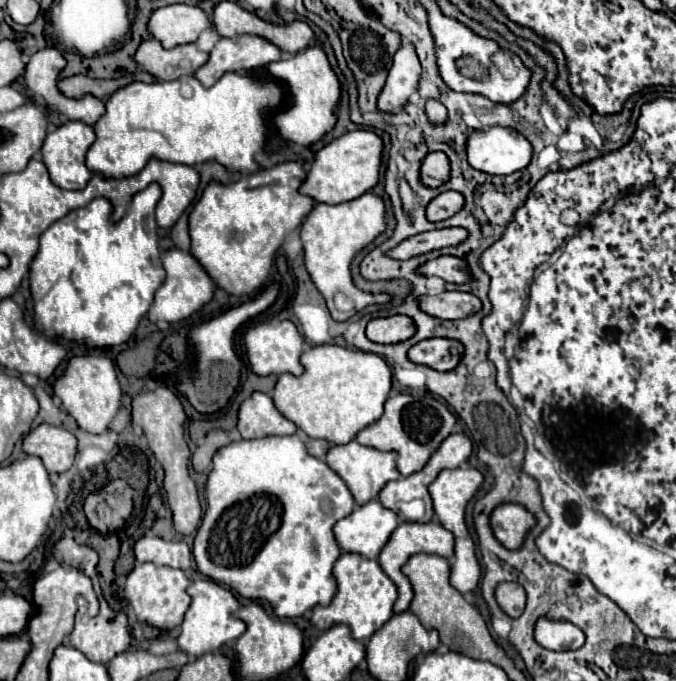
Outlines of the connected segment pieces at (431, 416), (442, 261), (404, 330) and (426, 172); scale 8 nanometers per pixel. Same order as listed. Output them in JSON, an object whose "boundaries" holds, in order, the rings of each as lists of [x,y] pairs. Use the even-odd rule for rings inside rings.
{"boundaries":[[[[417,391],[417,393],[399,393],[397,397],[391,397],[385,401],[385,413],[377,423],[367,425],[357,433],[357,441],[361,445],[369,445],[383,451],[395,451],[397,453],[397,469],[401,475],[411,475],[423,469],[423,465],[429,461],[431,453],[441,445],[443,437],[451,435],[451,429],[455,425],[455,417],[449,413],[449,409],[437,401],[429,391]]],[[[441,255],[431,261],[425,261],[415,271],[423,277],[441,277],[447,283],[465,283],[469,277],[463,261],[449,255]]],[[[391,315],[391,317],[377,317],[371,319],[367,323],[367,339],[377,343],[377,335],[379,335],[379,343],[399,343],[409,339],[415,333],[415,325],[409,317],[405,315]],[[385,319],[385,321],[383,321]],[[377,329],[381,329],[377,333]]],[[[427,153],[421,159],[421,183],[425,187],[439,187],[443,181],[447,181],[447,173],[451,171],[451,165],[447,161],[445,153]]]]}

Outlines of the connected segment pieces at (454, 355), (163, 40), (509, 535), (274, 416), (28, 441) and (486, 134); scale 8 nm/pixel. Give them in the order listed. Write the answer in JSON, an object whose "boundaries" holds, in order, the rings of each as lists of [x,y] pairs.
{"boundaries":[[[[443,337],[419,341],[407,353],[407,357],[413,363],[427,365],[435,371],[455,369],[457,363],[461,361],[461,355],[463,355],[463,345],[455,339],[443,339]]],[[[167,5],[155,9],[147,21],[149,35],[165,49],[173,49],[175,45],[183,43],[195,43],[199,33],[209,27],[211,19],[199,7],[191,5]]],[[[501,503],[493,509],[489,525],[497,541],[507,549],[517,549],[523,543],[523,533],[531,529],[531,513],[515,503]]],[[[253,393],[239,407],[237,429],[243,439],[261,439],[269,435],[293,435],[297,427],[285,419],[265,393]]],[[[41,423],[25,435],[23,451],[37,455],[49,473],[63,473],[73,465],[77,439],[63,427]]],[[[495,125],[495,127],[487,129],[487,131],[475,129],[467,137],[469,165],[473,169],[479,169],[479,171],[489,173],[489,175],[511,175],[511,173],[527,167],[529,161],[531,161],[531,151],[533,151],[531,143],[511,127]]]]}

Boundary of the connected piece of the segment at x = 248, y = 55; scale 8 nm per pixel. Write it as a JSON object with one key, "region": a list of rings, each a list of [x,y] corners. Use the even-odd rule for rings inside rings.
{"region":[[[241,35],[237,39],[219,39],[209,51],[209,61],[201,65],[193,77],[211,87],[221,75],[233,71],[251,71],[267,67],[271,61],[279,61],[281,51],[269,41],[255,35]]]}

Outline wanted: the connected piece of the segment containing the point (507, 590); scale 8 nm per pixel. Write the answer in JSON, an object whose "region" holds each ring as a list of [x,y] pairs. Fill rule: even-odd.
{"region":[[[499,583],[495,587],[495,599],[503,613],[509,617],[519,617],[525,609],[525,589],[519,583]]]}

